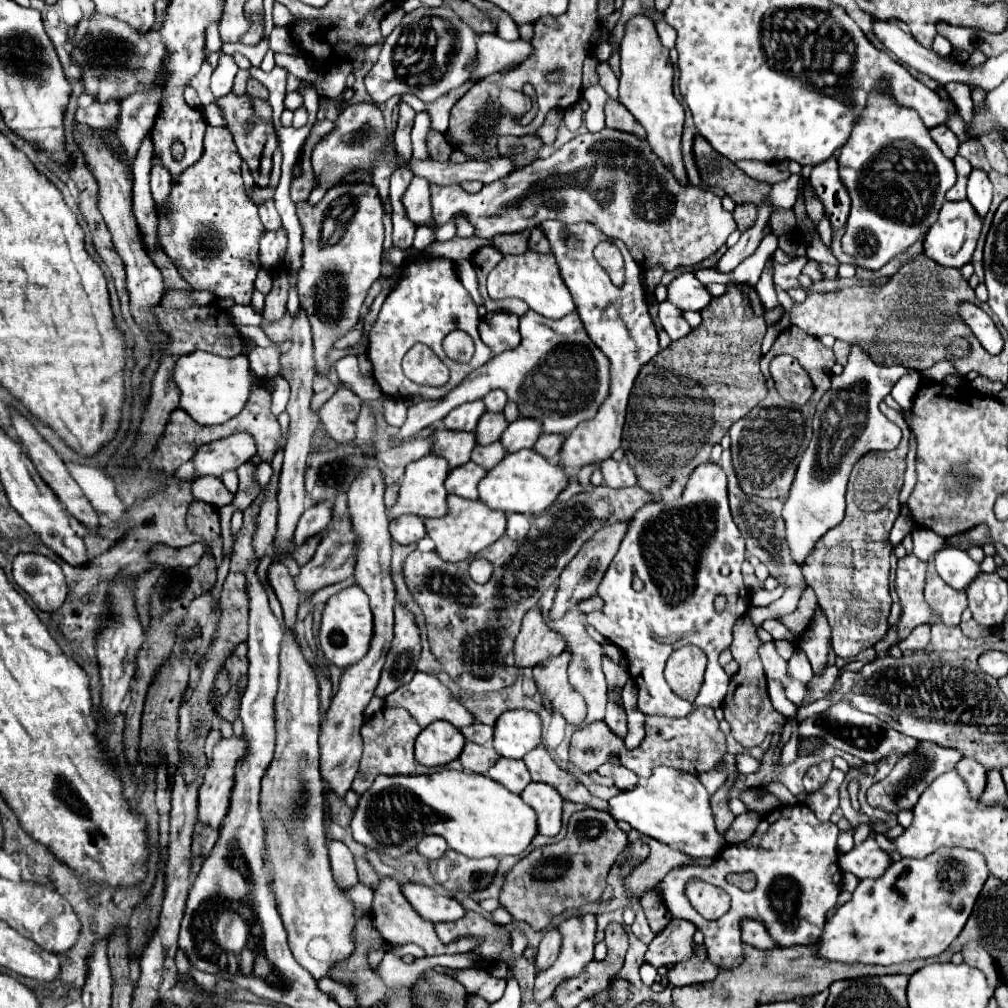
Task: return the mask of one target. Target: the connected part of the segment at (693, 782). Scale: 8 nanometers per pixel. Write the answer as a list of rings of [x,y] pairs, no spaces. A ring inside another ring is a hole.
[[[657,767],[653,769],[653,775],[649,779],[641,781],[637,787],[625,793],[615,795],[613,799],[609,799],[609,803],[611,815],[615,819],[623,819],[643,835],[677,847],[693,859],[701,859],[719,855],[719,851],[727,845],[725,837],[719,835],[715,829],[709,799],[711,797],[707,789],[699,783],[695,775],[681,773],[671,767]]]

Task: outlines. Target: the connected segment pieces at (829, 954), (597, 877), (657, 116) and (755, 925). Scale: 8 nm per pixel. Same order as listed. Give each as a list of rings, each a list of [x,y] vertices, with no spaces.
[[[943,847],[939,851],[935,851],[931,857],[925,857],[925,859],[901,859],[897,863],[891,865],[891,869],[887,869],[887,873],[879,879],[863,879],[859,883],[859,887],[855,889],[853,893],[853,899],[841,907],[835,909],[835,915],[831,919],[827,919],[825,923],[825,929],[817,941],[817,957],[823,957],[827,961],[837,961],[837,963],[865,963],[865,965],[893,965],[893,963],[903,963],[903,961],[913,961],[913,959],[931,959],[931,957],[939,957],[951,943],[953,939],[961,933],[961,929],[965,927],[971,911],[973,911],[973,905],[975,905],[975,899],[979,895],[979,891],[983,889],[983,883],[987,881],[989,877],[989,869],[987,869],[987,863],[985,863],[985,857],[979,855],[977,851],[969,851],[969,849],[949,849],[949,847]]]
[[[597,809],[577,811],[569,819],[569,829],[563,841],[531,851],[511,869],[499,903],[513,915],[513,919],[525,921],[535,931],[541,931],[565,909],[581,907],[601,897],[607,873],[625,845],[627,833],[617,827],[609,813]]]
[[[633,17],[625,27],[625,37],[619,47],[621,53],[621,85],[619,97],[627,111],[643,125],[647,131],[647,141],[661,161],[675,173],[679,181],[687,181],[685,167],[681,161],[681,135],[685,111],[673,95],[673,65],[669,61],[669,49],[661,45],[655,23],[645,17]]]
[[[743,921],[741,925],[741,939],[743,943],[755,947],[755,949],[771,949],[771,947],[777,947],[775,941],[771,939],[771,935],[767,933],[767,929],[763,925],[759,925],[759,921]]]

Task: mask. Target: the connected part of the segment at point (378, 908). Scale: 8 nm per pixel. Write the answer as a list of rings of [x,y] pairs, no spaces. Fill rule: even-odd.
[[[385,877],[381,879],[381,885],[375,889],[375,899],[373,899],[373,925],[375,929],[381,933],[381,937],[395,947],[407,945],[407,943],[417,943],[419,947],[425,949],[427,955],[443,955],[443,953],[467,953],[471,949],[475,949],[475,945],[479,945],[477,937],[459,937],[457,941],[445,945],[439,941],[433,923],[425,921],[423,917],[419,917],[419,913],[415,913],[415,909],[411,909],[411,905],[405,901],[403,893],[401,893],[401,885],[391,879]]]

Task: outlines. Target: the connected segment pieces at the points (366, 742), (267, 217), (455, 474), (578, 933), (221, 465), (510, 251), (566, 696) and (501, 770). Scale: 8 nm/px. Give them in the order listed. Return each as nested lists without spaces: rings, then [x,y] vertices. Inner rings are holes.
[[[381,709],[373,717],[369,717],[361,727],[363,737],[363,757],[357,771],[357,777],[351,785],[351,789],[357,795],[363,795],[375,781],[377,775],[413,775],[415,773],[415,757],[413,757],[413,743],[415,737],[423,729],[419,723],[413,721],[405,709]]]
[[[265,201],[259,205],[259,215],[261,215],[261,221],[265,225],[267,231],[277,231],[279,227],[282,227],[282,220],[273,205],[273,201]]]
[[[469,461],[469,463],[465,463],[465,465],[457,467],[457,469],[451,469],[451,473],[447,475],[445,487],[447,487],[449,493],[455,493],[459,497],[477,499],[479,497],[477,485],[485,475],[487,475],[487,471],[483,471],[479,465]]]
[[[593,913],[565,919],[559,925],[559,931],[563,935],[561,953],[555,965],[551,965],[551,969],[545,969],[545,973],[541,971],[535,979],[537,1001],[549,999],[561,981],[579,975],[583,967],[593,959],[595,931],[597,931],[597,921]]]
[[[235,433],[219,441],[203,445],[195,457],[195,469],[199,475],[221,477],[225,471],[237,469],[239,465],[251,461],[257,453],[255,439],[249,433]]]
[[[527,233],[497,235],[493,237],[493,247],[503,255],[523,255],[527,251]]]
[[[563,651],[557,657],[541,661],[533,667],[533,679],[537,687],[547,695],[549,703],[565,717],[571,725],[581,725],[587,715],[585,699],[569,685],[567,665],[571,661],[571,653]]]
[[[501,757],[487,771],[487,775],[517,795],[523,793],[523,789],[531,783],[531,775],[529,775],[527,765],[523,761],[515,761],[515,759],[507,759],[507,757]]]

